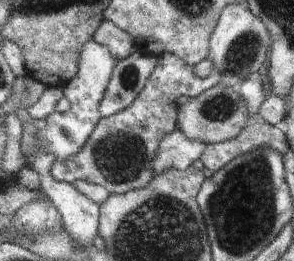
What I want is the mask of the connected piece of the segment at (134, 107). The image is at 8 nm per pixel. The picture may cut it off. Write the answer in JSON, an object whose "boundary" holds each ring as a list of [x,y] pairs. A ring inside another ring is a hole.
{"boundary":[[[174,55],[158,56],[157,68],[149,76],[137,100],[121,113],[104,118],[84,151],[68,162],[56,161],[52,175],[58,182],[68,181],[68,184],[93,182],[106,187],[112,195],[149,186],[154,179],[153,160],[158,143],[177,130],[179,105],[176,99],[180,96],[197,97],[219,82],[220,76],[214,73],[205,79],[199,78],[192,66]]]}

